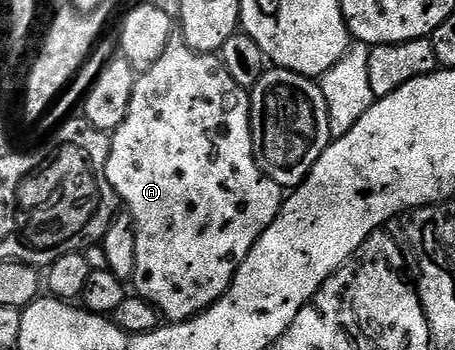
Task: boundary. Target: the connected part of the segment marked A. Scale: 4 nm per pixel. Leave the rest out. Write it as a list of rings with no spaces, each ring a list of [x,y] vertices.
[[[173,38],[167,43],[167,49],[149,66],[146,72],[136,79],[133,86],[133,94],[129,102],[129,110],[125,114],[125,122],[110,133],[111,153],[107,163],[107,177],[109,186],[113,186],[116,197],[127,207],[126,215],[129,217],[135,232],[135,245],[137,246],[137,266],[133,277],[134,291],[144,300],[153,305],[160,317],[167,322],[190,320],[199,315],[211,304],[216,304],[221,296],[227,293],[227,287],[233,282],[243,259],[255,248],[255,243],[261,238],[261,234],[277,218],[277,214],[283,208],[285,199],[284,189],[279,187],[259,169],[253,150],[253,138],[251,137],[251,97],[248,89],[237,86],[233,82],[229,70],[225,70],[223,61],[218,55],[209,52],[193,50],[181,38]]]

